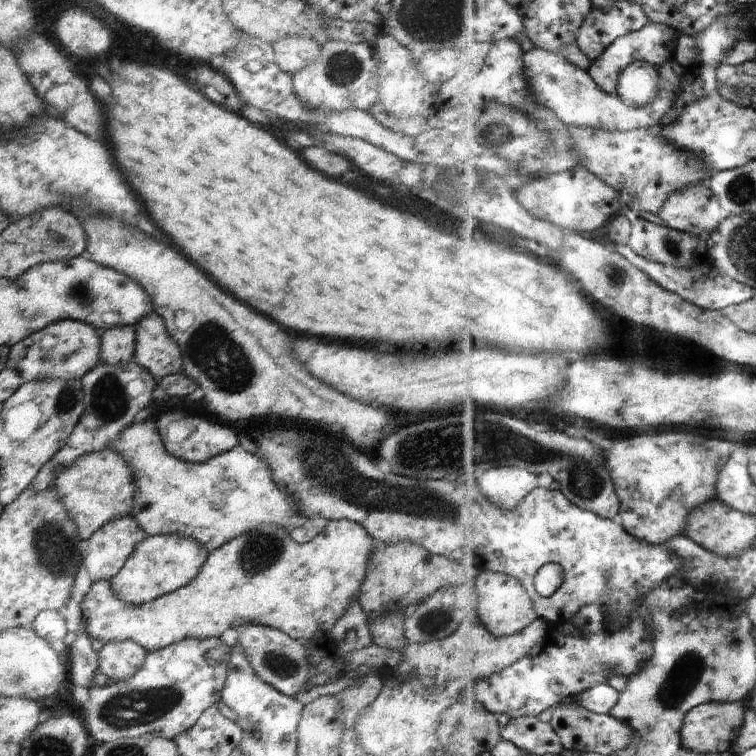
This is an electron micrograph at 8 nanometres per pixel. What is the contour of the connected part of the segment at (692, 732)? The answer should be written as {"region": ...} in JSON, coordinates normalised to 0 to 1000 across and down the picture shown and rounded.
{"region":[[[940,929],[922,934],[911,942],[906,952],[902,967],[905,991],[922,996],[971,993],[971,984],[985,960],[987,942],[987,934],[981,934],[979,929]]]}

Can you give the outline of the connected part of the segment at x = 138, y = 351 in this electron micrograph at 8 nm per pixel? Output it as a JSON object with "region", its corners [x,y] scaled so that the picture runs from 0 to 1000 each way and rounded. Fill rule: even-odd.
{"region":[[[208,411],[180,426],[177,479],[193,487],[210,504],[226,495],[243,496],[238,459],[225,447]]]}

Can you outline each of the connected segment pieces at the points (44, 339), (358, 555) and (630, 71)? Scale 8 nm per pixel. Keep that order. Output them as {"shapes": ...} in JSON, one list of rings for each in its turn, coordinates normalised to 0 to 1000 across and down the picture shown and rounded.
{"shapes":[[[[95,422],[71,425],[12,459],[8,487],[22,489],[30,505],[107,501],[134,476],[132,439],[122,430]]],[[[437,689],[427,704],[399,720],[393,718],[384,709],[384,702],[370,694],[345,693],[276,731],[271,747],[251,772],[201,796],[187,800],[164,796],[151,783],[144,767],[123,770],[106,798],[112,835],[122,847],[127,844],[138,851],[176,847],[196,864],[243,845],[291,845],[299,833],[317,827],[351,828],[406,851],[421,841],[433,840],[462,799],[471,794],[484,763],[493,714],[479,696],[466,689]]],[[[837,82],[823,97],[819,124],[833,143],[856,142],[865,138],[873,119],[873,93],[857,82]]]]}

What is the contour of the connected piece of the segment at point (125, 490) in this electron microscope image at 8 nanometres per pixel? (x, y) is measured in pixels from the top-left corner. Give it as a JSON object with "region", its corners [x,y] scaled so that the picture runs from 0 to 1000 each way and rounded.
{"region":[[[146,594],[110,601],[91,615],[74,620],[65,640],[89,684],[102,696],[106,716],[118,714],[120,706],[144,688],[172,681],[179,643],[161,602]]]}

